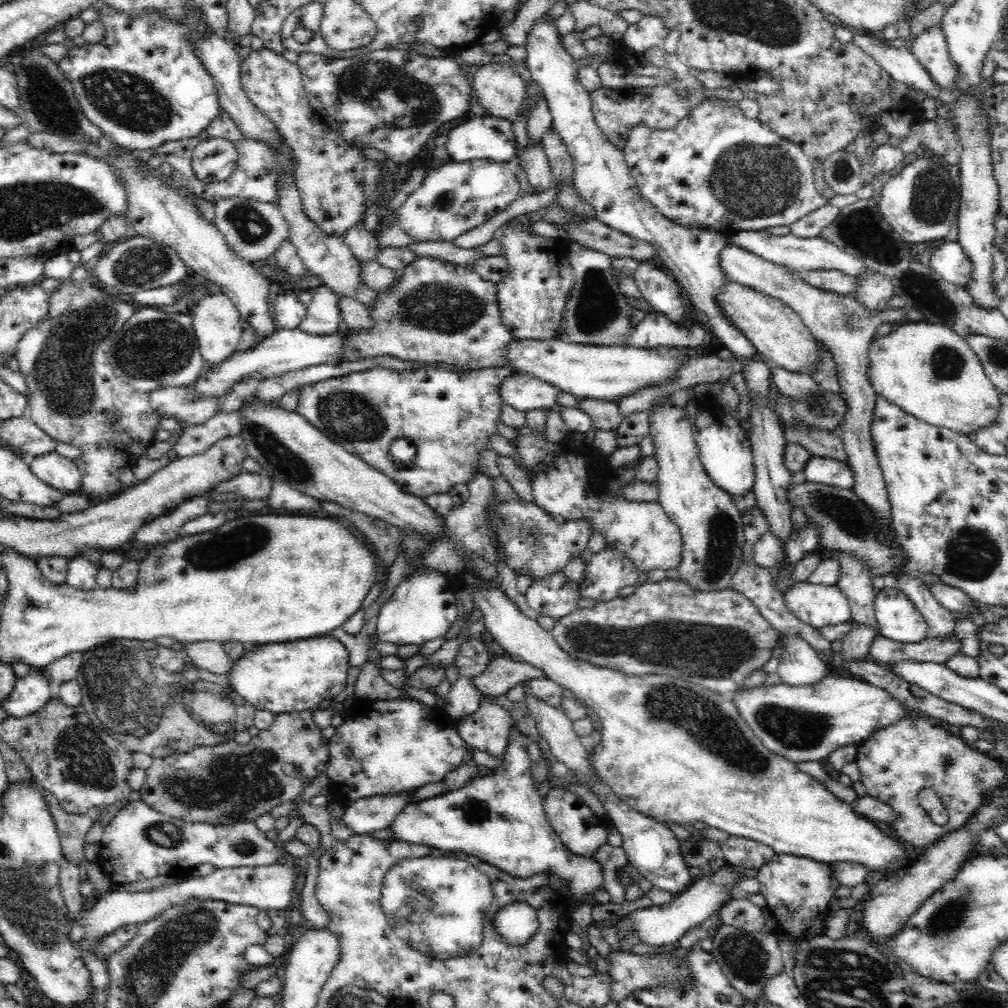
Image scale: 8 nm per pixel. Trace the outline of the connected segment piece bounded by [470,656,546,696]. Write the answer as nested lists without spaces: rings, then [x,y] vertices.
[[[496,656],[482,673],[471,678],[470,683],[482,694],[499,696],[519,682],[539,677],[546,678],[540,668],[528,668],[528,664]]]

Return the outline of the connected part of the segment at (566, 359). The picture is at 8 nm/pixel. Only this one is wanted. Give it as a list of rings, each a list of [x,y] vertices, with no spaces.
[[[561,338],[546,340],[515,340],[506,348],[506,366],[512,372],[526,373],[547,381],[562,392],[580,399],[615,402],[638,388],[660,384],[674,374],[687,357],[678,357],[676,349],[656,347],[590,346],[569,343]]]

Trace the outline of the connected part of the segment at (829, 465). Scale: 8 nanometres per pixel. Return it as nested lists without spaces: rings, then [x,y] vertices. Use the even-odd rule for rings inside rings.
[[[811,455],[803,472],[806,481],[830,484],[832,487],[853,489],[856,482],[850,466],[847,463],[838,463],[832,458]]]

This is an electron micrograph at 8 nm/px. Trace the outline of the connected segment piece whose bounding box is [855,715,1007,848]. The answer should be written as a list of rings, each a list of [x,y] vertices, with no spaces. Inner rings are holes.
[[[909,715],[907,718],[896,720],[890,727],[882,728],[875,732],[868,740],[858,746],[856,757],[858,771],[860,771],[860,782],[872,798],[888,804],[894,809],[896,818],[891,823],[884,823],[888,831],[895,833],[904,843],[912,846],[930,846],[938,842],[943,835],[954,831],[956,828],[966,826],[984,802],[987,795],[994,790],[1004,786],[1006,773],[1001,763],[997,762],[993,754],[985,754],[962,741],[952,731],[932,723],[931,721],[917,715]],[[922,788],[930,788],[940,798],[943,807],[948,812],[949,820],[945,825],[937,825],[932,821],[928,811],[924,810],[918,803],[918,792]]]

